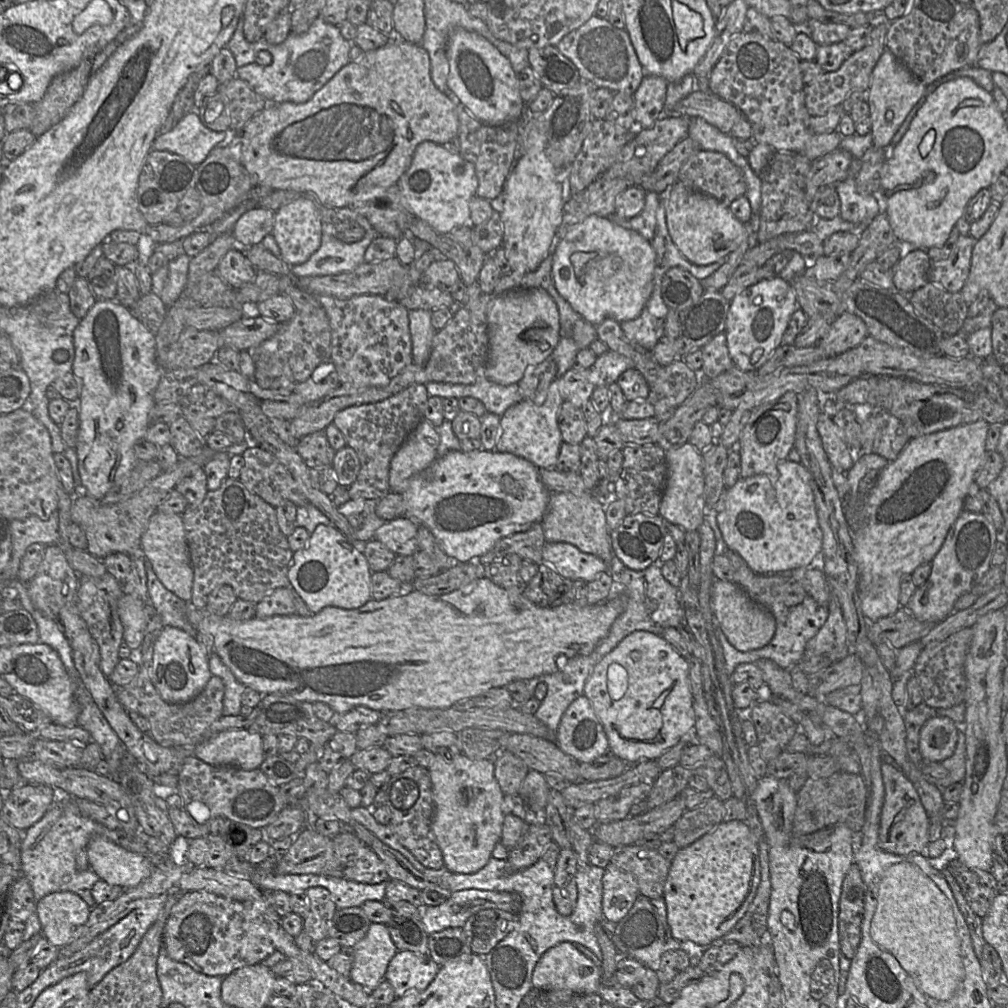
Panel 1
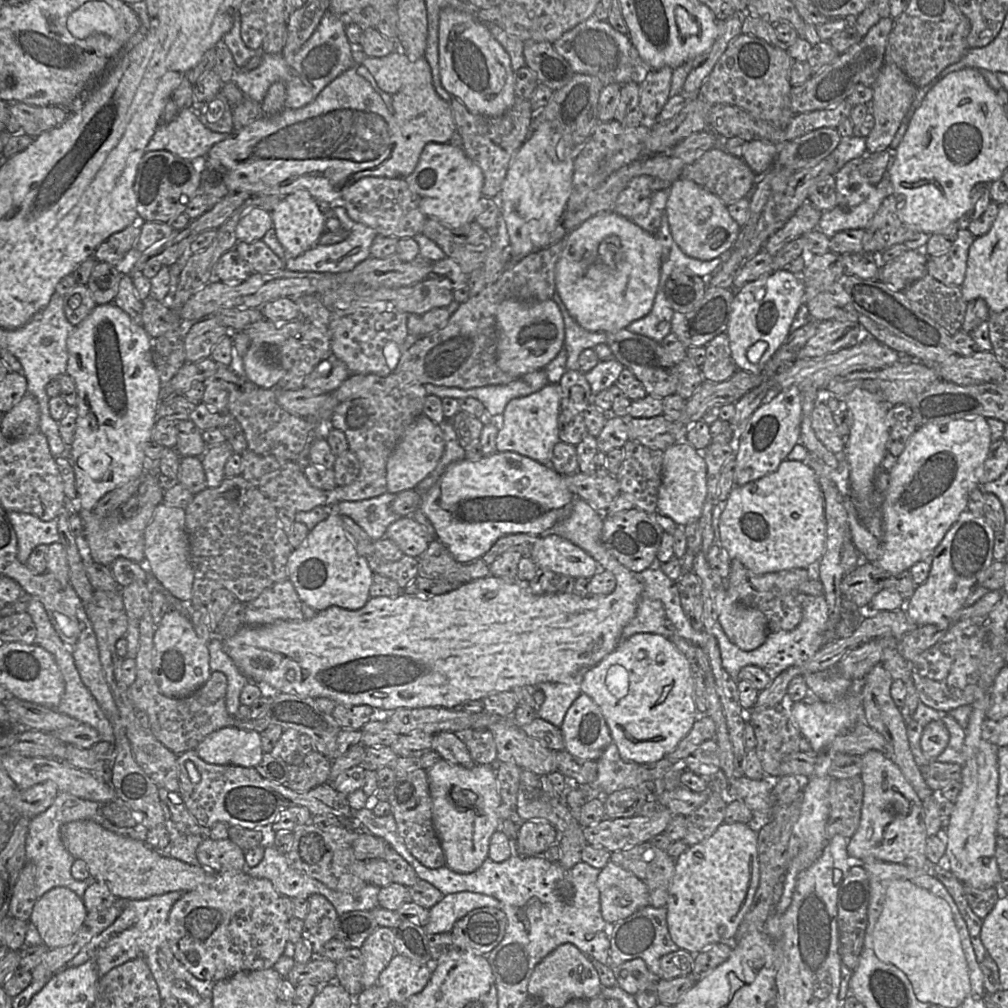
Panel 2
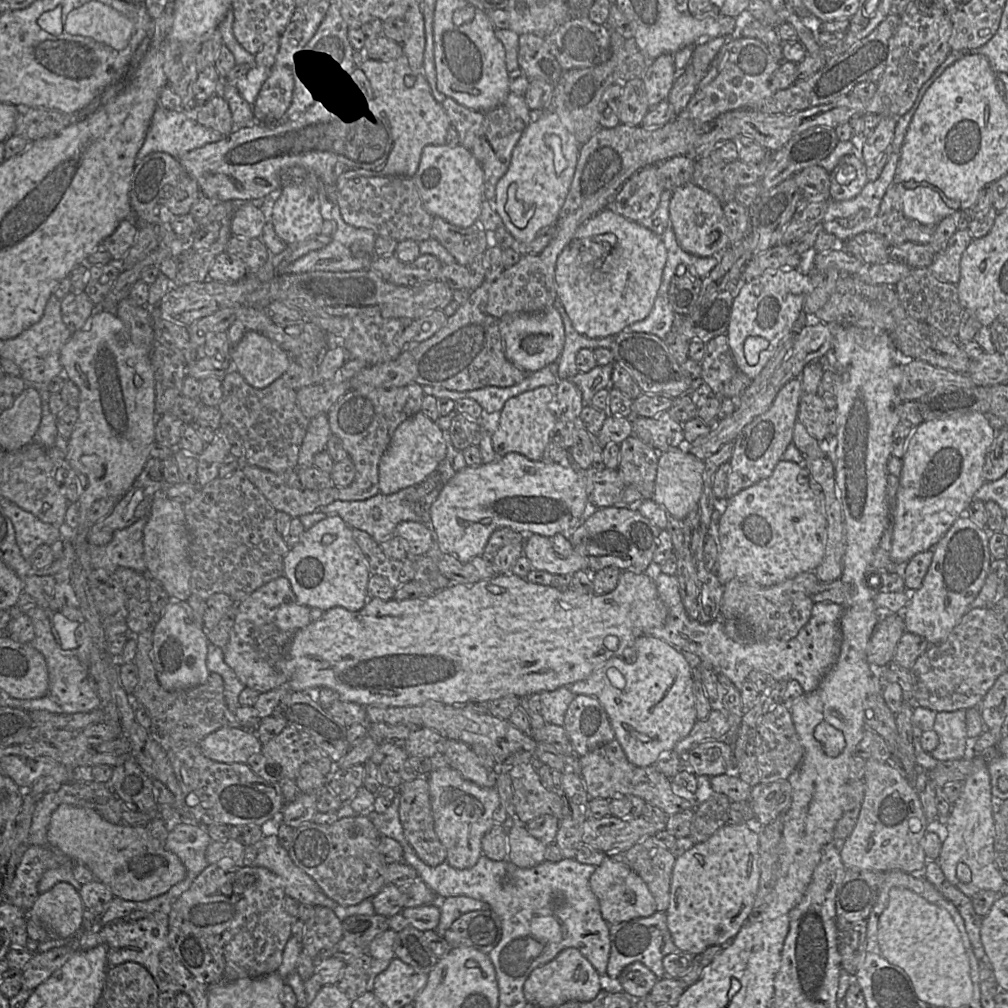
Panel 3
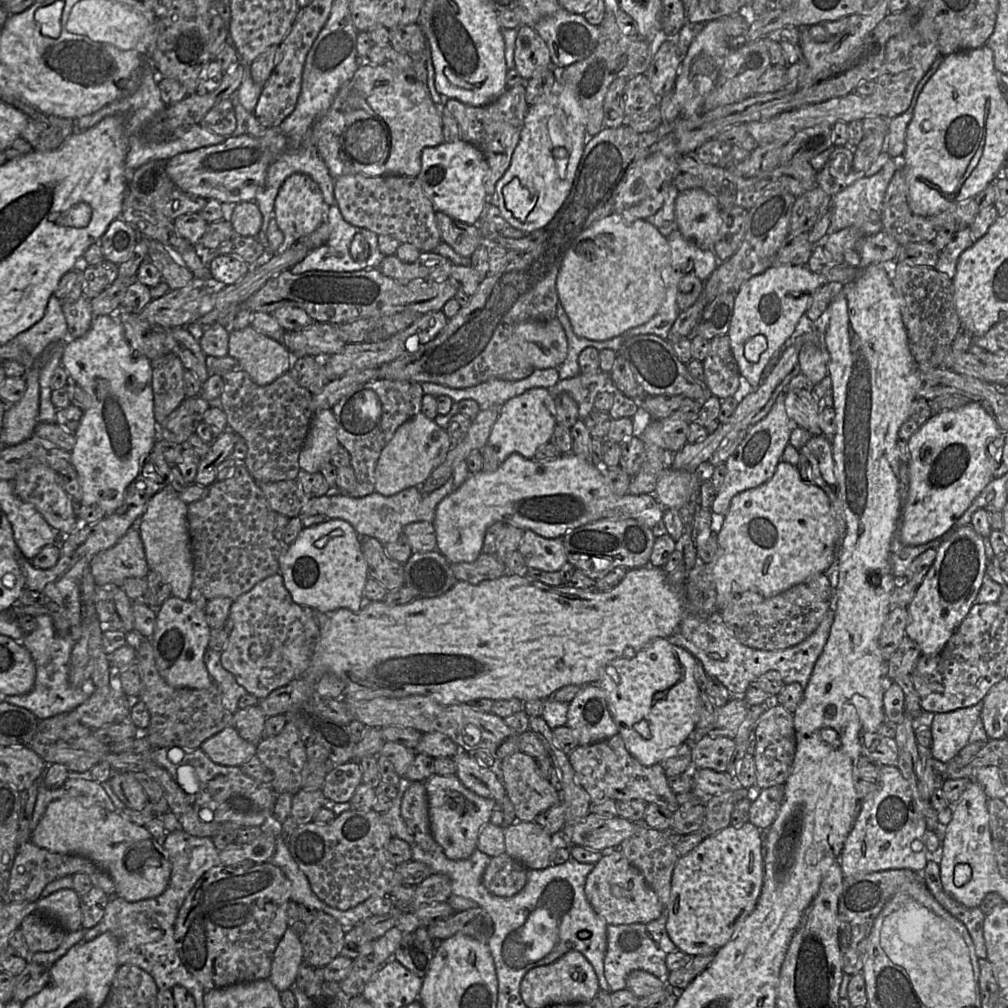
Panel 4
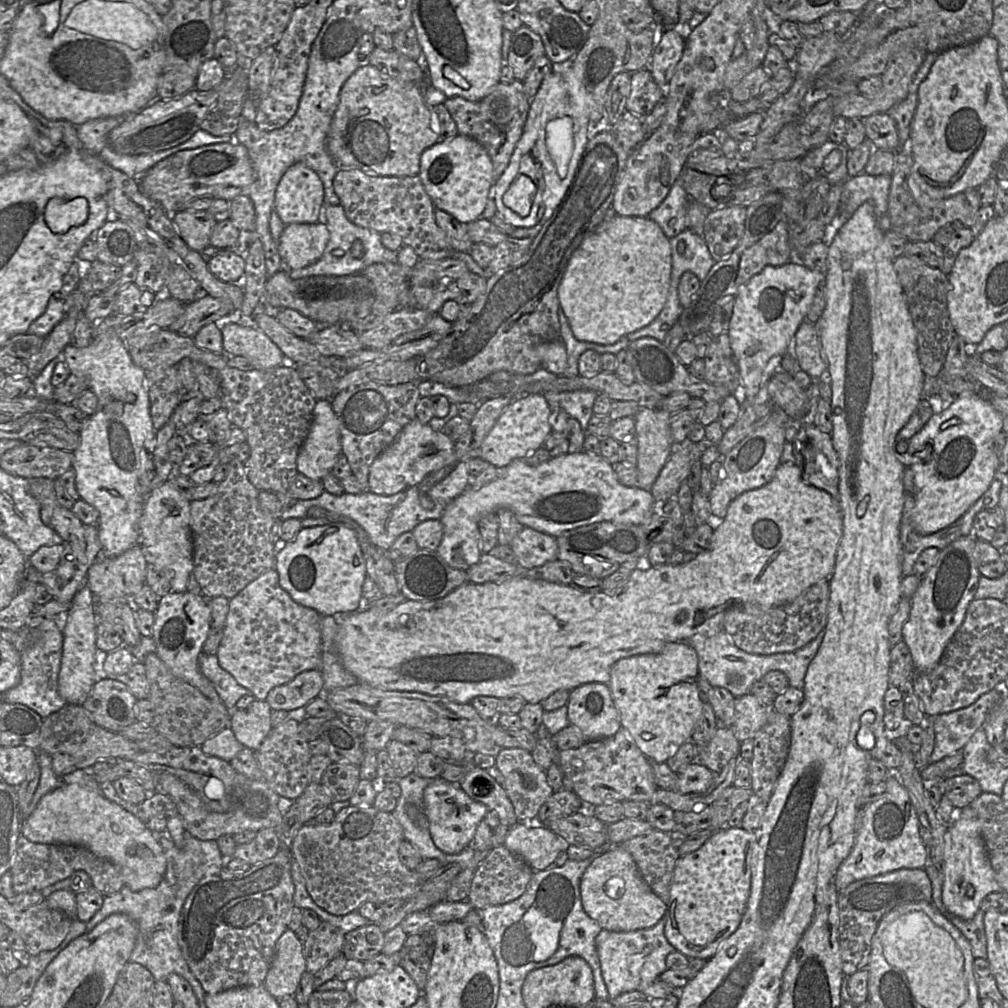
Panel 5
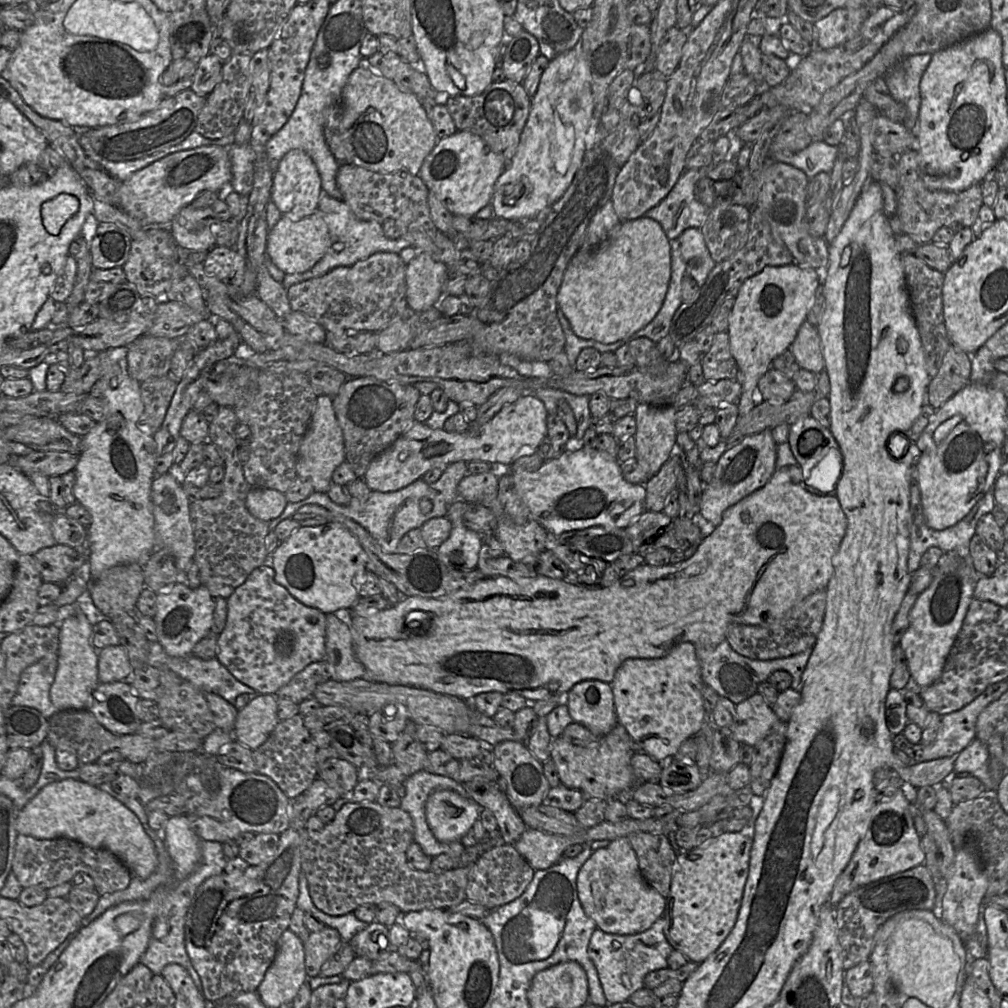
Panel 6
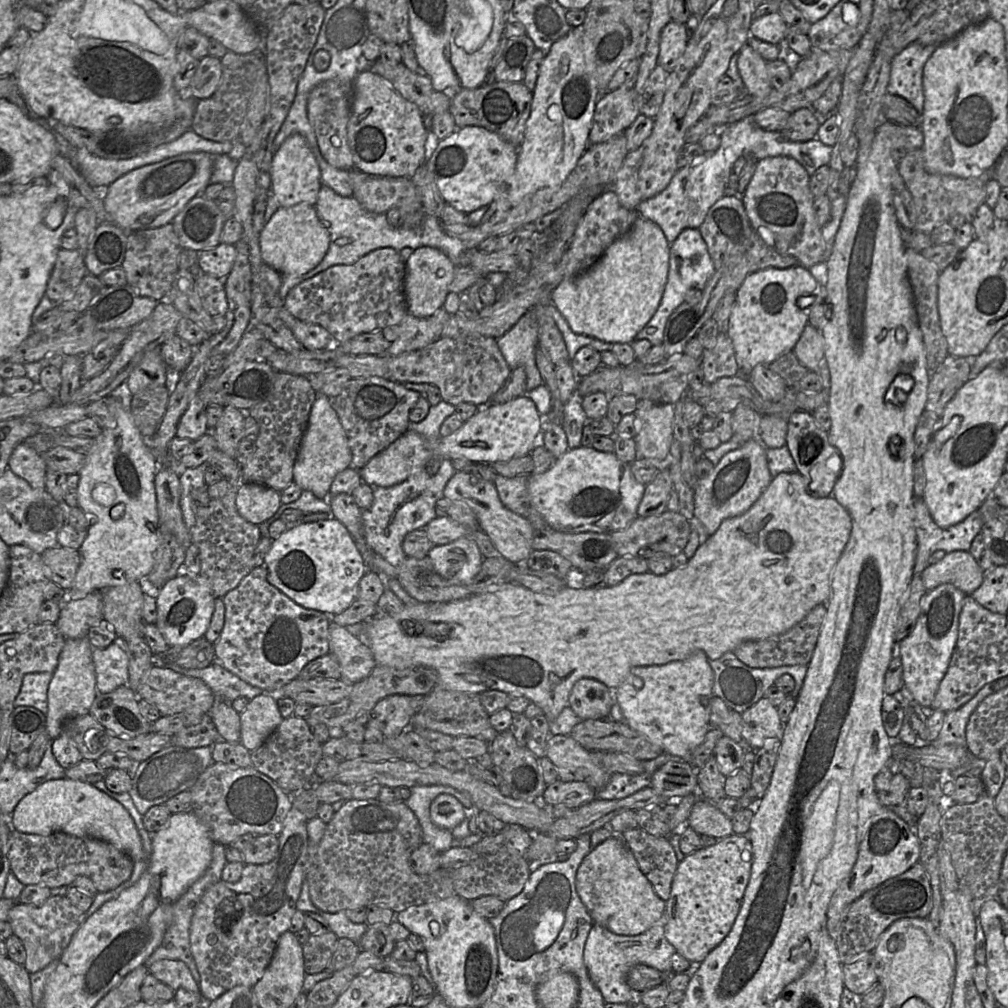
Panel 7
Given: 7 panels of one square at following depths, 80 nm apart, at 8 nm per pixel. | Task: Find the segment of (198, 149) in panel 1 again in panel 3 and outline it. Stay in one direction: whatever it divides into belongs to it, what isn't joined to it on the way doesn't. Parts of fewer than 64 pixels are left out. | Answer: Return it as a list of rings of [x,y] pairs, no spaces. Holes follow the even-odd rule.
[[[158,104],[136,160],[137,162],[142,161],[144,157],[155,152],[164,152],[179,160],[186,153],[206,144],[221,141],[223,138],[224,136],[219,132],[199,124],[192,113],[186,112],[184,109],[168,110]]]

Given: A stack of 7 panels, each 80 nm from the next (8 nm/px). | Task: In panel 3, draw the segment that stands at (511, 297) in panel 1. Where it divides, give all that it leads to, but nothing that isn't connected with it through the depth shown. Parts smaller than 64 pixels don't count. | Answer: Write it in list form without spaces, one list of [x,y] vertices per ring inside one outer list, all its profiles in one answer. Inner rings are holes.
[[[552,306],[544,312],[514,312],[505,314],[499,322],[506,358],[526,373],[534,373],[556,362],[565,344],[561,315]]]

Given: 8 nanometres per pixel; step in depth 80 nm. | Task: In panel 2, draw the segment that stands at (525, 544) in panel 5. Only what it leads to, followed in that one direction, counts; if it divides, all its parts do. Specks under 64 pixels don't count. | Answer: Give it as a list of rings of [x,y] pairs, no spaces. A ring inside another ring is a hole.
[[[556,534],[539,536],[530,554],[538,568],[574,579],[590,579],[599,570],[598,562],[583,549]]]

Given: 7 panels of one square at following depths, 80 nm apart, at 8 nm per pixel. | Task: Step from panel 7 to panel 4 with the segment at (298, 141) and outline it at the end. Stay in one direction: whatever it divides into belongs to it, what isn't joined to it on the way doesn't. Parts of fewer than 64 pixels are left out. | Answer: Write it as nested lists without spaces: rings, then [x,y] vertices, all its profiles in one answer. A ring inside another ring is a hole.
[[[294,173],[281,185],[274,205],[276,223],[285,236],[285,245],[312,233],[322,221],[323,195],[308,175]]]

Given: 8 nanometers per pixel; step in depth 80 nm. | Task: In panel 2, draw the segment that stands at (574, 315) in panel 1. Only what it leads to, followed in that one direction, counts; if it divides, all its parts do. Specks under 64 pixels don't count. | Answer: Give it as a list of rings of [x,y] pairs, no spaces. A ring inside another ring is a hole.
[[[557,291],[552,299],[558,305],[564,321],[564,348],[567,351],[567,370],[580,371],[578,357],[585,349],[593,349],[598,344],[606,344],[604,332],[591,332],[582,328],[570,315]]]

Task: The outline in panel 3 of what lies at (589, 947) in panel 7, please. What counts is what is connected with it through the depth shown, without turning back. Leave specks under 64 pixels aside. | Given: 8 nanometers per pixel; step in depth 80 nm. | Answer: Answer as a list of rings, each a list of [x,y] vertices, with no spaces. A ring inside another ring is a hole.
[[[656,911],[649,917],[635,918],[609,926],[610,955],[606,974],[611,980],[617,980],[622,970],[633,962],[641,962],[650,969],[658,979],[666,977],[663,958],[678,950],[672,941],[667,927],[666,912]]]

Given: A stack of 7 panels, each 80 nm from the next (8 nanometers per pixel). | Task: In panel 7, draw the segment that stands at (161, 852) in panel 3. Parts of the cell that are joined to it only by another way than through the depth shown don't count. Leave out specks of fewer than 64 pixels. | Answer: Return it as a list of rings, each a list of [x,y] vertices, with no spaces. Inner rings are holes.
[[[70,779],[50,780],[26,795],[11,814],[12,829],[48,836],[62,832],[75,837],[89,837],[107,842],[133,861],[146,860],[142,840],[128,811],[94,785]]]

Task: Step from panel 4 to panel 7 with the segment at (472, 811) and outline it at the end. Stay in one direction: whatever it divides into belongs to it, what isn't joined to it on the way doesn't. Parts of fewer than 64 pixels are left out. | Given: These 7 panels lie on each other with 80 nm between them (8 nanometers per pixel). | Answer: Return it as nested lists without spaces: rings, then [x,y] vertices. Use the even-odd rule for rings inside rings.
[[[439,794],[430,805],[431,821],[438,827],[452,831],[468,814],[460,801],[450,794]]]

